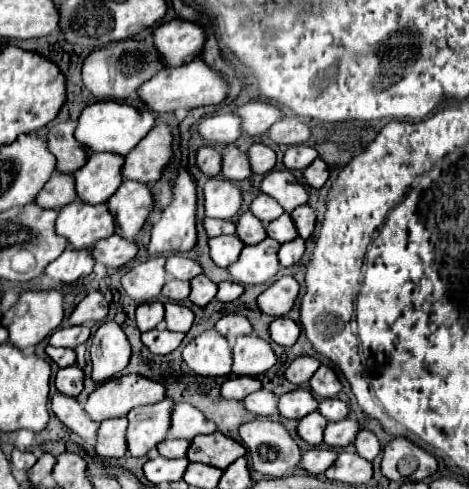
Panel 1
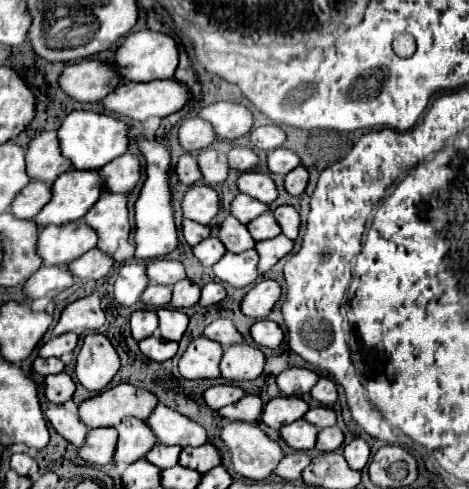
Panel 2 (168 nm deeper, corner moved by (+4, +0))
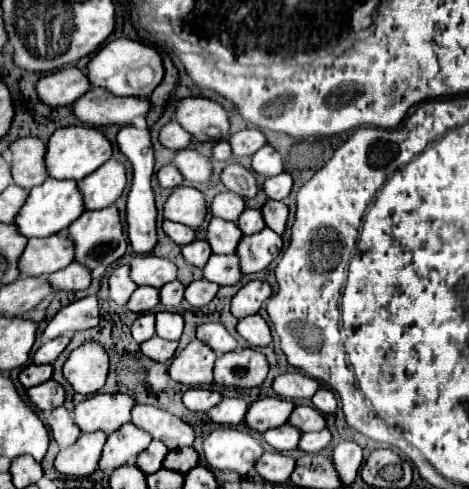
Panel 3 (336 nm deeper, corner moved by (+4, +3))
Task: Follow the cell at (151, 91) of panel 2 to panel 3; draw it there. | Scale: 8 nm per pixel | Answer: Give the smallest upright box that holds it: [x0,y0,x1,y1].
[73,89,149,127]

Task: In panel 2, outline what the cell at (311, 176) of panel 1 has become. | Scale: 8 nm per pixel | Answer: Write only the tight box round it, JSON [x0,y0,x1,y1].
[285,166,309,196]

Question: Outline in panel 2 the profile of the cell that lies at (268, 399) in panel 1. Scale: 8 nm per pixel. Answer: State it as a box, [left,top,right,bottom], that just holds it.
[219,394,263,422]

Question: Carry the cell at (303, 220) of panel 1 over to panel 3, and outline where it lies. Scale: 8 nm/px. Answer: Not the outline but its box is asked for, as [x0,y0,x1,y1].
[261,201,287,235]

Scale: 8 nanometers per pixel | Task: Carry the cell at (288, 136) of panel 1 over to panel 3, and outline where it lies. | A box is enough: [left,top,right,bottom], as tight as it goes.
[229,129,265,157]

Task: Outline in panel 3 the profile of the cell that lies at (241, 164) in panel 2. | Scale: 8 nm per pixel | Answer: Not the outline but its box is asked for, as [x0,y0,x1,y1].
[213,141,231,161]

